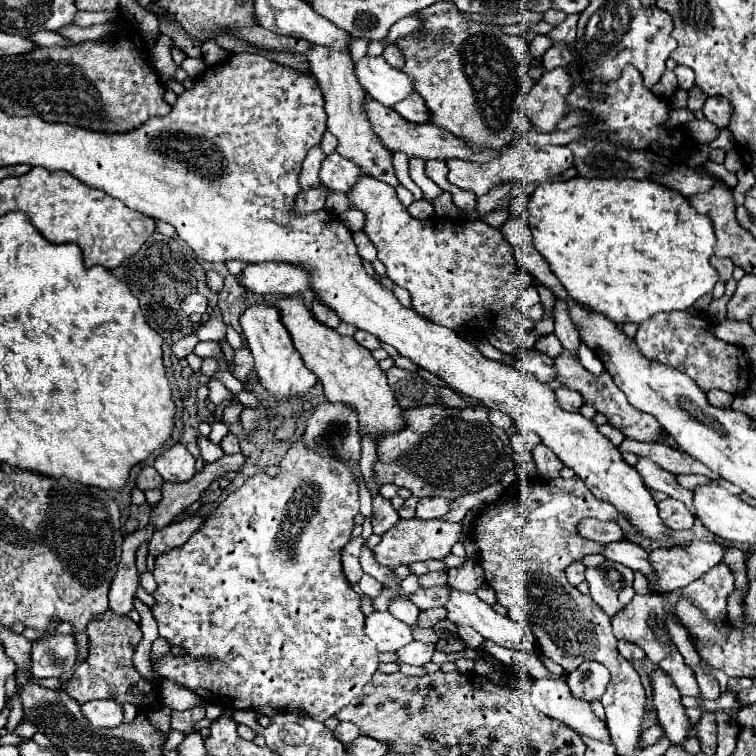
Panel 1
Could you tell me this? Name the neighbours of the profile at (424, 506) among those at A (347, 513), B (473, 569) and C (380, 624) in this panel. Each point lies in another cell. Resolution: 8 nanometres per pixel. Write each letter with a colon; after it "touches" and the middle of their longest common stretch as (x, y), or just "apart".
A: apart
B: apart
C: apart

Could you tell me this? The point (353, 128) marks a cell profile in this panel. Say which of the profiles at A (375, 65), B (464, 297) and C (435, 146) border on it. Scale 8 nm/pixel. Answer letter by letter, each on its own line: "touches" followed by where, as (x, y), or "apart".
A: touches (357, 80)
B: touches (380, 180)
C: touches (371, 128)

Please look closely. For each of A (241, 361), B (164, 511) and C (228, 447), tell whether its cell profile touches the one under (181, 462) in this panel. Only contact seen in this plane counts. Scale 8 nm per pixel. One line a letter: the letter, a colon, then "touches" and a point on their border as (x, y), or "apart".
A: apart
B: touches (182, 481)
C: apart

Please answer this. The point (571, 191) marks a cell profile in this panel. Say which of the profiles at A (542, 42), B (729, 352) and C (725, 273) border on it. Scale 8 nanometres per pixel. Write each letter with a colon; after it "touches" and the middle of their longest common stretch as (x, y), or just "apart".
A: apart
B: touches (665, 313)
C: touches (714, 267)

